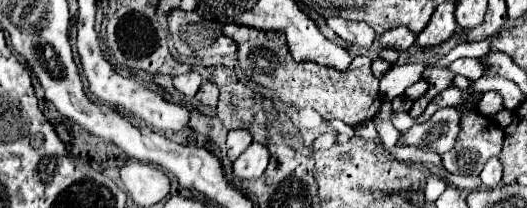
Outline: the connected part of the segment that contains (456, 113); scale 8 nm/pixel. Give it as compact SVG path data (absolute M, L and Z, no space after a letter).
M469 97L461 103L461 107L443 107L429 121L413 125L401 135L399 141L443 155L445 151L453 149L453 143L457 143L457 135L461 133L459 121L465 111L473 111Z

